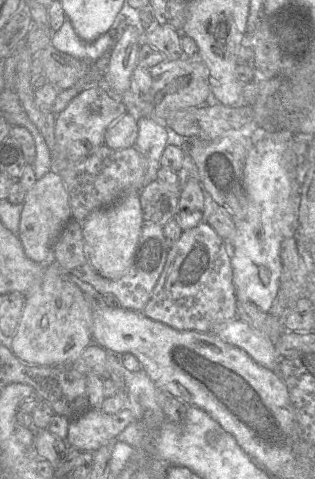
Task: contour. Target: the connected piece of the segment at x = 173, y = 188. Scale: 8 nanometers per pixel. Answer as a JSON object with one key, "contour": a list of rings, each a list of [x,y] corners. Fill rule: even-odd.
{"contour":[[[155,179],[139,193],[140,205],[145,221],[164,226],[178,212],[181,186]]]}

